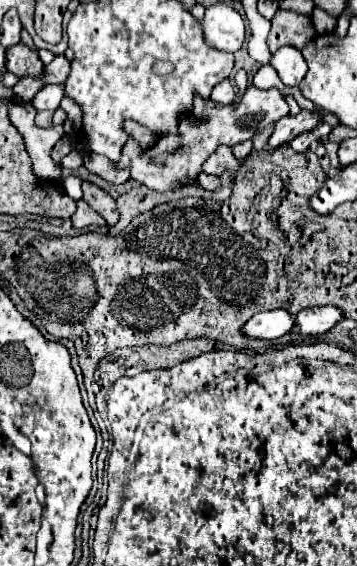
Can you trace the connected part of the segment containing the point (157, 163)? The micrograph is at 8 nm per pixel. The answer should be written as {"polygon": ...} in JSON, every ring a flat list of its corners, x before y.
{"polygon":[[250,86,250,94,242,94,242,102,238,108,232,108,230,104,222,106,212,100,204,100,200,96,194,98,194,112,192,118,196,122,182,122,178,136,162,136,158,142,146,150,142,150,132,138,122,150,120,168,132,168,132,178,148,188,154,188,158,192,166,192,170,188,180,188,178,180,188,176,196,178,206,156,210,156,218,146,234,146,242,140,250,140,256,132,260,132,264,126,274,124,282,116,290,112,284,94,278,88,260,90,256,86]]}

